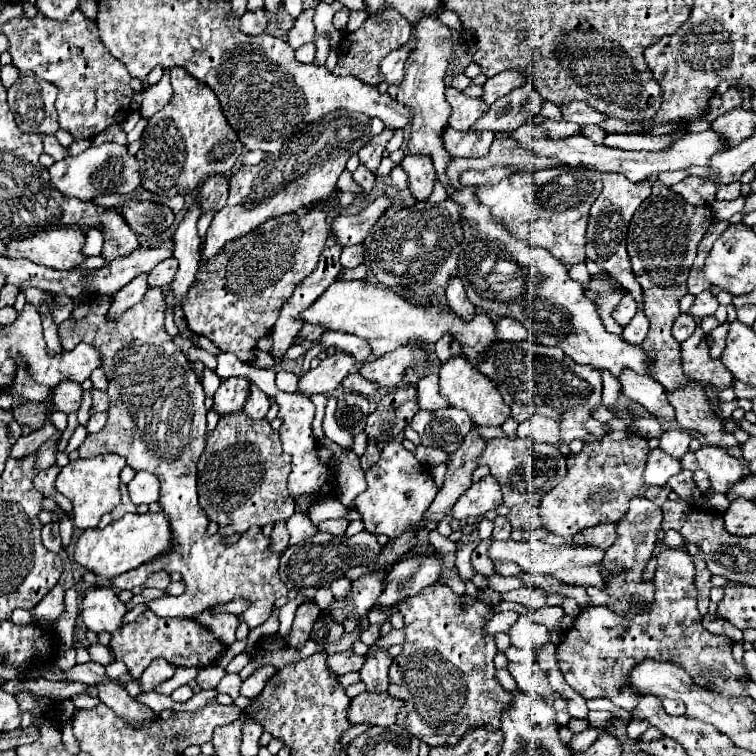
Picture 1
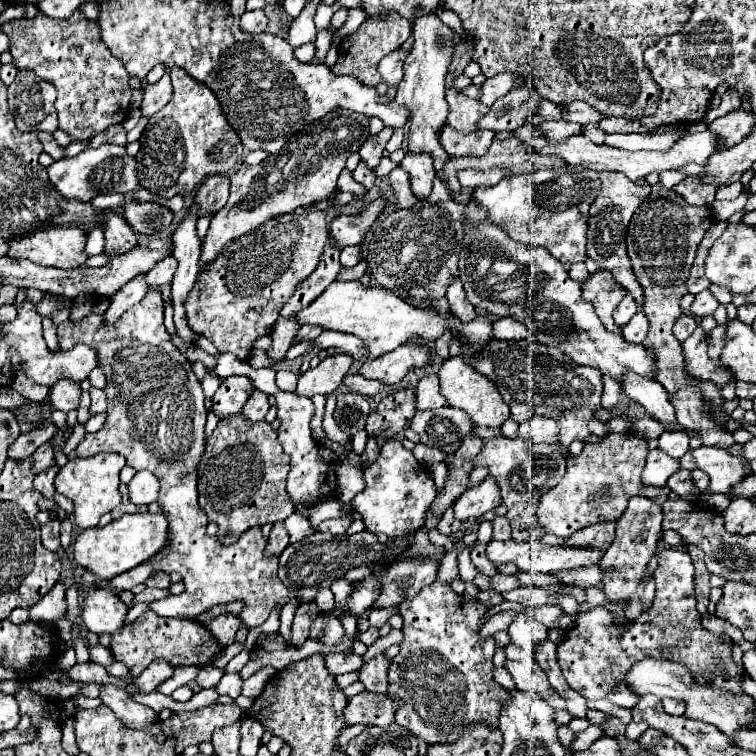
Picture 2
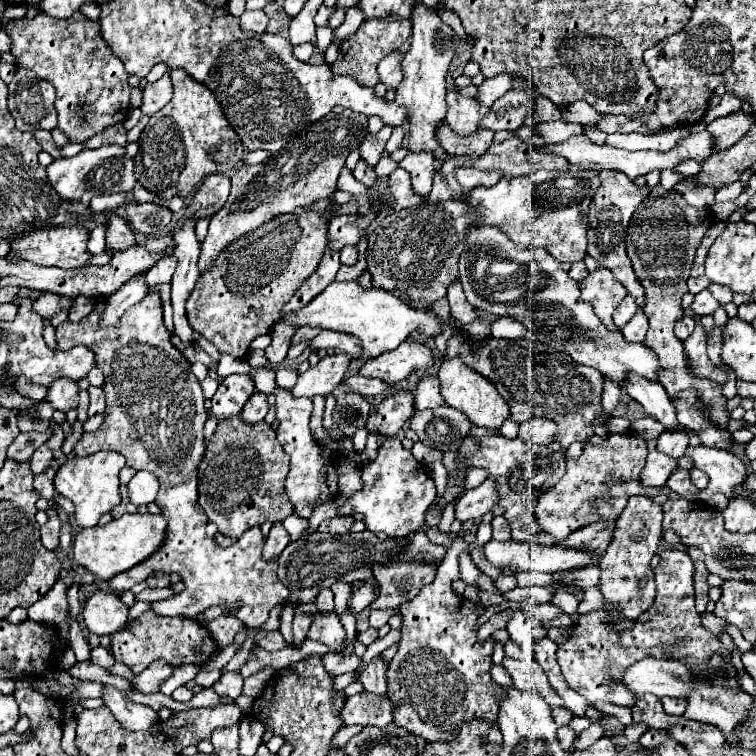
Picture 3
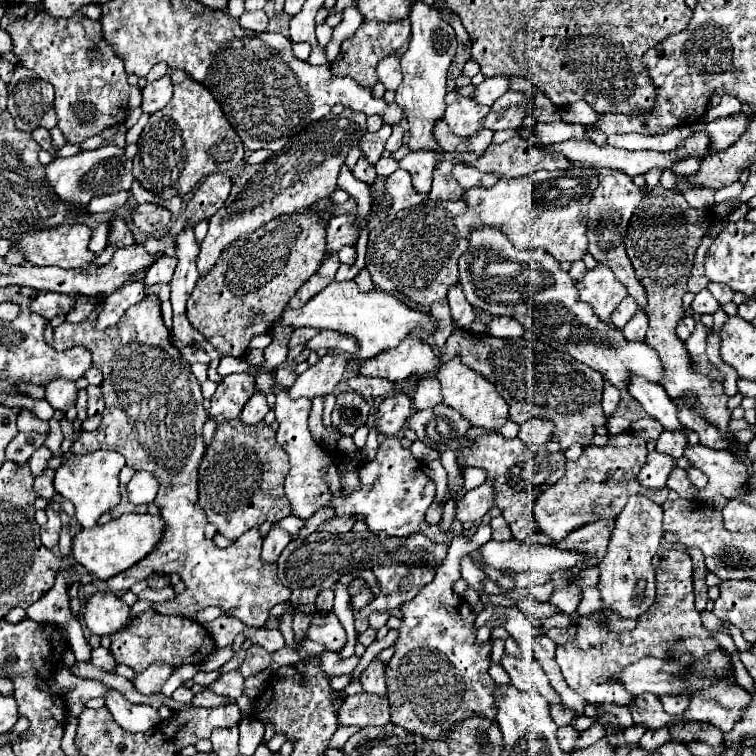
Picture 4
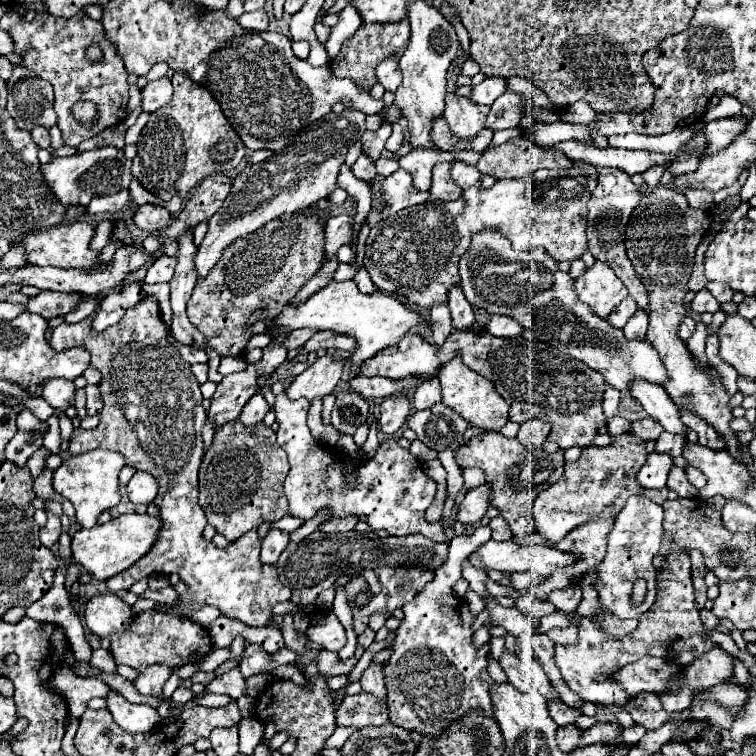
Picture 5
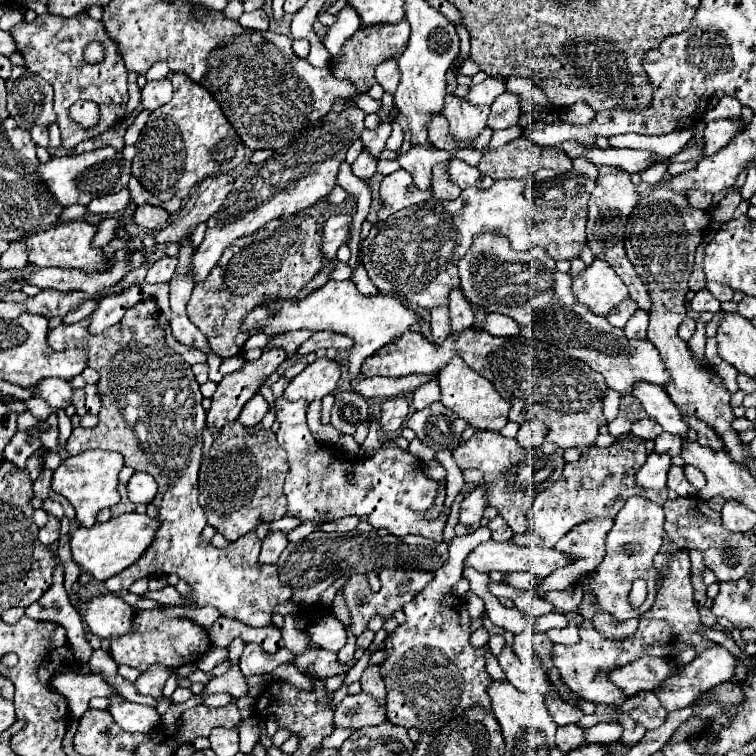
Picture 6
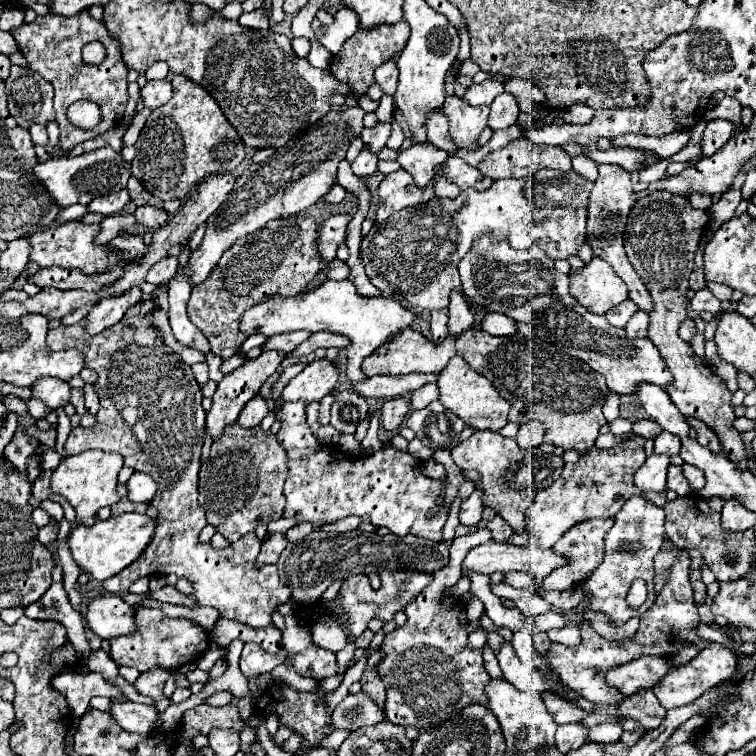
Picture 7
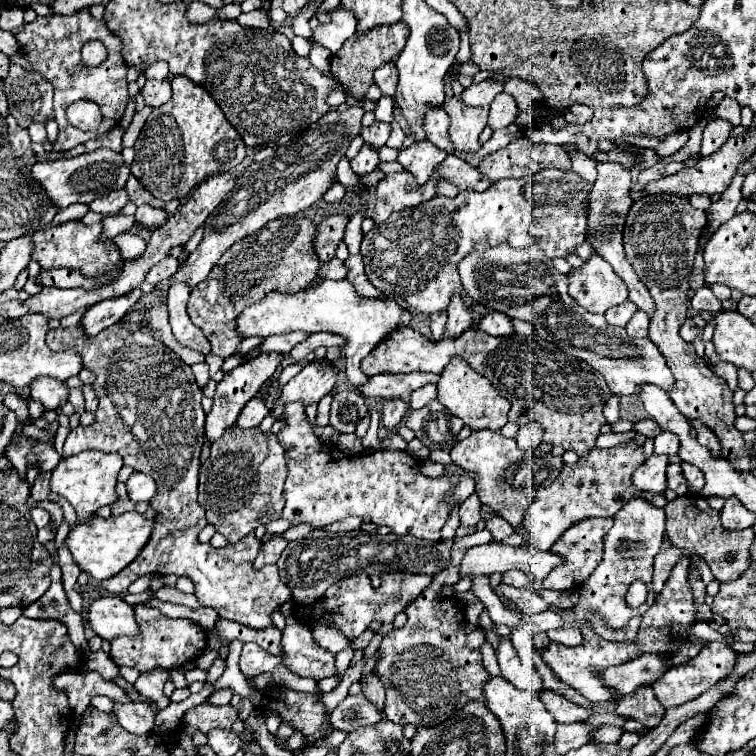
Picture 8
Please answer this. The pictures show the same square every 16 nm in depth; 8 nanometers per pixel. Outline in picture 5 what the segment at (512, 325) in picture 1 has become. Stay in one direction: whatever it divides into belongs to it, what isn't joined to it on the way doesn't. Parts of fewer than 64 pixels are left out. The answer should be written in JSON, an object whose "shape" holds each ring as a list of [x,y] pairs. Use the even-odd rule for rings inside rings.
{"shape":[[[488,316],[488,322],[484,324],[484,330],[492,336],[500,336],[500,338],[514,338],[522,334],[522,328],[516,320],[508,318],[508,316]]]}

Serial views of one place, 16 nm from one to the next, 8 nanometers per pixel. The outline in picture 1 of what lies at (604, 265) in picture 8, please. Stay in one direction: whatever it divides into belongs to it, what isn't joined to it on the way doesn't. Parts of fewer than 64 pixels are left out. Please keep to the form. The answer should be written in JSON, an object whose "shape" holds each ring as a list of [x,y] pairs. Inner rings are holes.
{"shape":[[[602,272],[602,274],[590,276],[590,282],[584,286],[584,292],[586,292],[584,296],[594,302],[606,330],[620,334],[622,328],[614,322],[612,310],[616,308],[616,302],[620,302],[620,296],[624,296],[624,288],[614,286],[612,276],[608,276],[608,272]]]}

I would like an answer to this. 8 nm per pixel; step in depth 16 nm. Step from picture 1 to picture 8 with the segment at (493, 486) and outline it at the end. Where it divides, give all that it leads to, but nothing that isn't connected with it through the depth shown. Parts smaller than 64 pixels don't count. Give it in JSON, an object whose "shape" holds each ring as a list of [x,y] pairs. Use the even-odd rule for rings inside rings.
{"shape":[[[472,494],[464,504],[460,504],[460,526],[472,528],[480,522],[480,500],[476,494]]]}

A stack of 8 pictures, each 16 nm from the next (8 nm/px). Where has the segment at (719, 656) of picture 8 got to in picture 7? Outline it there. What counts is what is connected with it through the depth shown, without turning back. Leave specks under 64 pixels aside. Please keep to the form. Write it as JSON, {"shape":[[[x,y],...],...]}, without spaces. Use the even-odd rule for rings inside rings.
{"shape":[[[710,642],[710,644],[708,644],[696,658],[692,658],[688,664],[672,668],[660,683],[654,687],[653,692],[666,710],[678,708],[678,706],[684,706],[684,704],[692,702],[694,698],[698,698],[700,694],[704,694],[708,688],[716,686],[718,682],[728,680],[728,678],[732,676],[734,668],[736,668],[736,654],[734,654],[730,648],[726,648],[724,644]]]}

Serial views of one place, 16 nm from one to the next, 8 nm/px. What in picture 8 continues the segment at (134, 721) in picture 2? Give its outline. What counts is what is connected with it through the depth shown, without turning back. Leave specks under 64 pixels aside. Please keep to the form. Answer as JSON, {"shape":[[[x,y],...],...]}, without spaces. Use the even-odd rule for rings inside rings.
{"shape":[[[130,702],[130,704],[116,704],[118,724],[128,730],[130,734],[150,734],[156,712],[146,702]]]}

